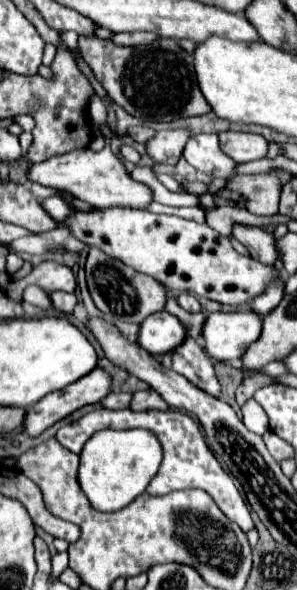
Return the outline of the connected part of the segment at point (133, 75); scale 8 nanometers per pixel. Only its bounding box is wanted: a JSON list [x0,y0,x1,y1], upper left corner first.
[78,37,210,121]

